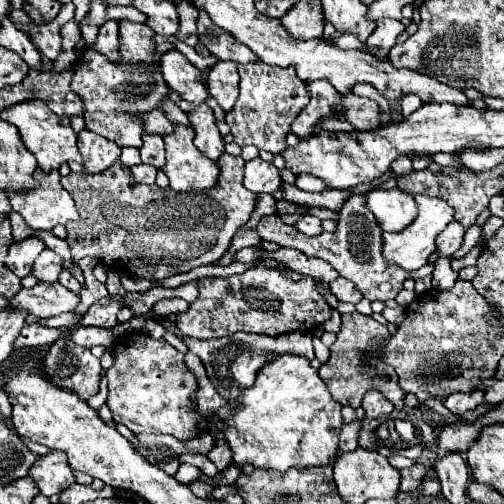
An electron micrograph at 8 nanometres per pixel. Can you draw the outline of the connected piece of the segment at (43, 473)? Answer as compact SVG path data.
M51 451L45 457L37 459L29 469L29 477L35 481L39 493L51 497L55 493L65 491L75 483L73 469L69 467L65 455L61 451Z

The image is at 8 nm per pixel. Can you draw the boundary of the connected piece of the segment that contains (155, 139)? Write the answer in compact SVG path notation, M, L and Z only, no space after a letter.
M143 135L143 147L141 147L141 161L147 165L153 165L157 169L165 163L165 149L163 149L163 137L161 135Z

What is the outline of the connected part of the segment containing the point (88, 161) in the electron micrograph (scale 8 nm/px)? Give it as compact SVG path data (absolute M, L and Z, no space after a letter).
M83 129L77 135L77 145L83 155L83 163L69 163L75 173L101 173L109 169L119 159L119 147L113 141L107 141L101 135L93 135L93 131Z

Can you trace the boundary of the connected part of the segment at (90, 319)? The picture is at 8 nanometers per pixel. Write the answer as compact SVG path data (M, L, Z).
M105 297L99 299L79 321L83 327L103 327L103 329L113 329L117 325L117 313L123 307L121 297Z

